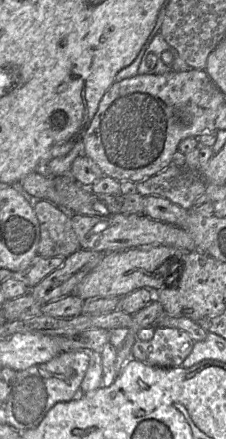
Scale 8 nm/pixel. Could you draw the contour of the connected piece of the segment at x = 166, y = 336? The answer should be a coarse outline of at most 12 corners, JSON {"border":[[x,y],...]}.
{"border":[[156,327],[132,359],[180,366],[194,343],[184,330]]}

